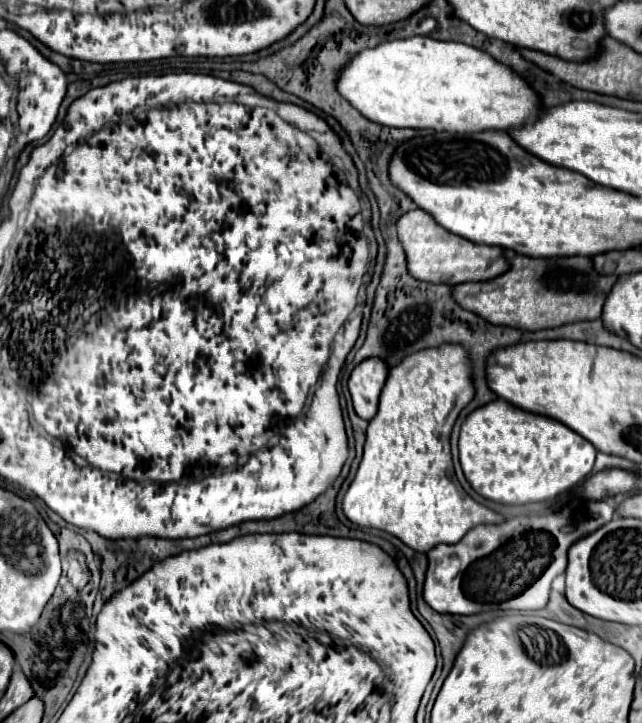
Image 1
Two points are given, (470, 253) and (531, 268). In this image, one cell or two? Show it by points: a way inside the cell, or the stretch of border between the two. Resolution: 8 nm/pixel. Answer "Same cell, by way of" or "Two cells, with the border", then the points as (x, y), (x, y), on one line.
Two cells, with the border (452, 286), (466, 282), (488, 281), (498, 277), (510, 267), (503, 255), (504, 250)

